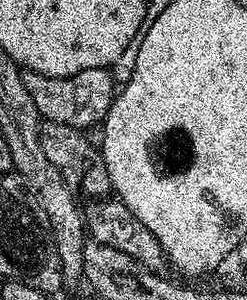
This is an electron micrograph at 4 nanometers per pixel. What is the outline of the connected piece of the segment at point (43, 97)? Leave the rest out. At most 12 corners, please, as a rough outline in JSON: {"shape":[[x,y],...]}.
{"shape":[[106,68],[73,76],[24,70],[44,120],[97,127],[114,99]]}

